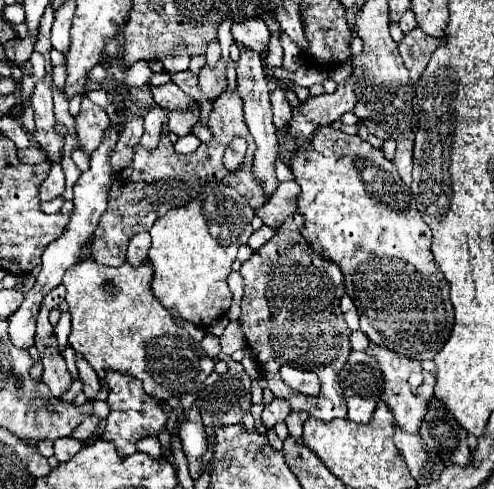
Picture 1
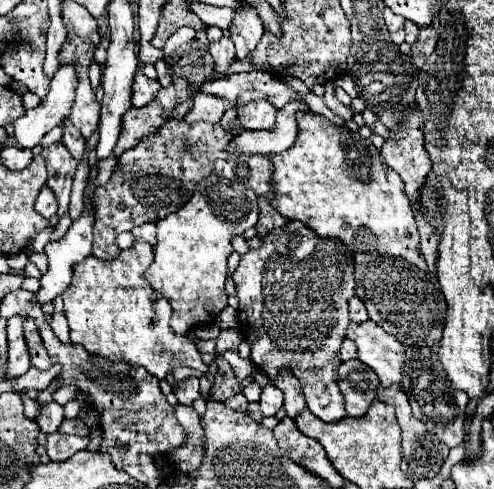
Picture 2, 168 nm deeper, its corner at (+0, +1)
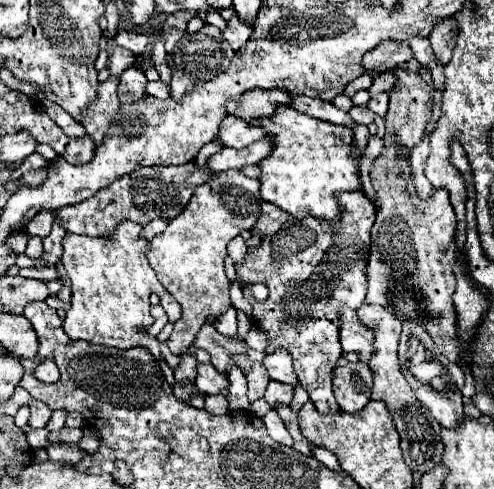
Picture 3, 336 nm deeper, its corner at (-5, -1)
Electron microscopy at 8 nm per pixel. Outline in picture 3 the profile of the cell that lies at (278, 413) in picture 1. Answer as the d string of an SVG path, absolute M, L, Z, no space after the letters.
M270 381L268 387L266 387L264 399L270 403L270 407L276 407L278 403L284 403L286 405L286 403L290 403L292 393L294 393L292 385L284 385L280 381Z

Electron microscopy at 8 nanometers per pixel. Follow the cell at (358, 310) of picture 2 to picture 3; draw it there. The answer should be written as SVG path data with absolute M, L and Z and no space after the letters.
M362 305L358 309L358 319L374 331L374 351L368 361L368 367L374 375L372 399L384 401L392 421L400 435L400 447L404 453L404 461L412 471L426 473L434 465L442 463L442 441L440 441L440 425L430 415L430 411L416 399L416 393L408 385L400 363L398 363L398 337L402 331L402 321L388 309L380 309L380 305Z

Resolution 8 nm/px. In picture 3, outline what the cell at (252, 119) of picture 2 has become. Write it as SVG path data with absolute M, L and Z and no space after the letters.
M228 115L218 131L218 141L222 147L234 147L234 149L244 149L250 143L258 141L264 137L264 131L260 127L252 127L244 119L238 119L234 115Z

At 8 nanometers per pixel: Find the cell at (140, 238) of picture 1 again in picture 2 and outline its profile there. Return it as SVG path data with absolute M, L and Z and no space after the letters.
M151 223L139 225L139 227L135 227L131 233L133 233L135 239L143 239L143 241L147 241L149 245L155 245L155 223L153 223L153 225L151 225Z

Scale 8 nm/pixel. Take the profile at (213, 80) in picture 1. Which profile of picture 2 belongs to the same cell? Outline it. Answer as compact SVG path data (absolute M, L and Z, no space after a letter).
M223 37L221 41L217 41L217 43L211 43L209 45L209 53L211 53L211 57L213 57L213 63L215 63L215 67L213 67L213 71L215 73L227 73L229 71L229 67L231 67L231 61L235 59L235 47L233 47L233 41L229 39L229 37Z

